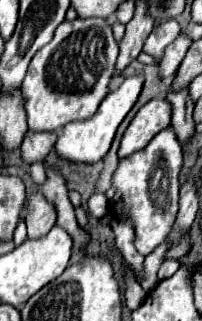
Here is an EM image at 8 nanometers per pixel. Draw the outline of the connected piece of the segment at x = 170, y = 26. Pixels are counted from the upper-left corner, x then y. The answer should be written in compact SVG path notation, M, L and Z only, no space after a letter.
M168 19L160 25L154 25L154 29L150 31L146 43L144 43L144 53L152 55L156 61L160 61L162 57L162 51L168 43L172 43L176 37L180 35L180 25L176 19Z

